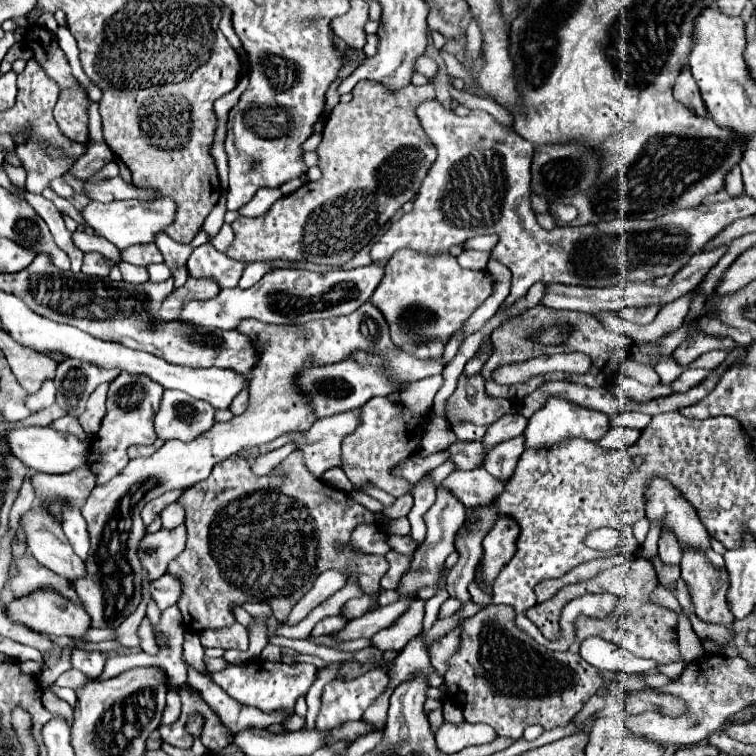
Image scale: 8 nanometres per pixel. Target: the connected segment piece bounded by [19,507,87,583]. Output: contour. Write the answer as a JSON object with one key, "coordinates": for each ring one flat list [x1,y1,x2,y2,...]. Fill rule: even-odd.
{"coordinates":[[35,507,25,513,19,529,23,529,27,535,29,553,49,571,71,583,85,577,85,563,73,553,61,525,57,521,53,523,53,517,45,509]]}

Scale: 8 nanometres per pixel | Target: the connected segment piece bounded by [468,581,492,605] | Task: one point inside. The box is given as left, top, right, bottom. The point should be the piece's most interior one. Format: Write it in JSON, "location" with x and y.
{"location":[477,595]}

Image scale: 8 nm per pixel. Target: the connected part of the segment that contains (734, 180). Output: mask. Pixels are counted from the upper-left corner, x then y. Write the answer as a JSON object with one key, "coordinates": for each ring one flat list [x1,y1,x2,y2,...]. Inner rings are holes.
{"coordinates":[[733,167,733,169,727,173,725,193,727,193,729,197,739,197,739,195,743,193,743,179,741,179,739,167]]}

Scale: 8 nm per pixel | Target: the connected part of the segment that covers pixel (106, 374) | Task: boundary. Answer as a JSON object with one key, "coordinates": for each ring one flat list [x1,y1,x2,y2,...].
{"coordinates":[[63,361,57,367,55,387,57,403,67,407,69,415,81,415,85,403,97,385,113,381,121,371,119,369,101,369,99,365,89,365,87,361]]}

